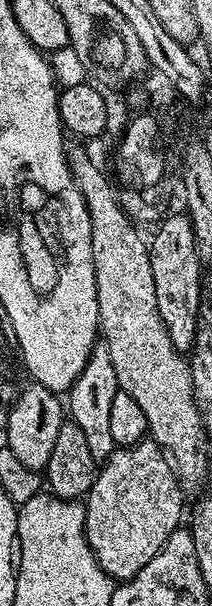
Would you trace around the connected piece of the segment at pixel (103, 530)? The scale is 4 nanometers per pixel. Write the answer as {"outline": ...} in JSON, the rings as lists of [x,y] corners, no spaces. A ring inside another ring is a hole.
{"outline":[[[148,437],[143,439],[137,445],[132,447],[120,447],[113,452],[109,458],[98,468],[93,485],[87,491],[85,496],[85,533],[89,545],[93,549],[93,553],[97,557],[97,561],[101,565],[101,569],[105,569],[105,573],[116,581],[126,581],[134,577],[137,573],[141,573],[141,569],[145,569],[145,565],[149,565],[149,561],[153,561],[153,557],[157,557],[157,553],[165,545],[165,541],[169,541],[169,537],[174,531],[180,530],[181,523],[179,518],[183,515],[183,498],[185,492],[179,485],[179,479],[175,476],[175,468],[167,454],[155,444],[155,440]]]}

